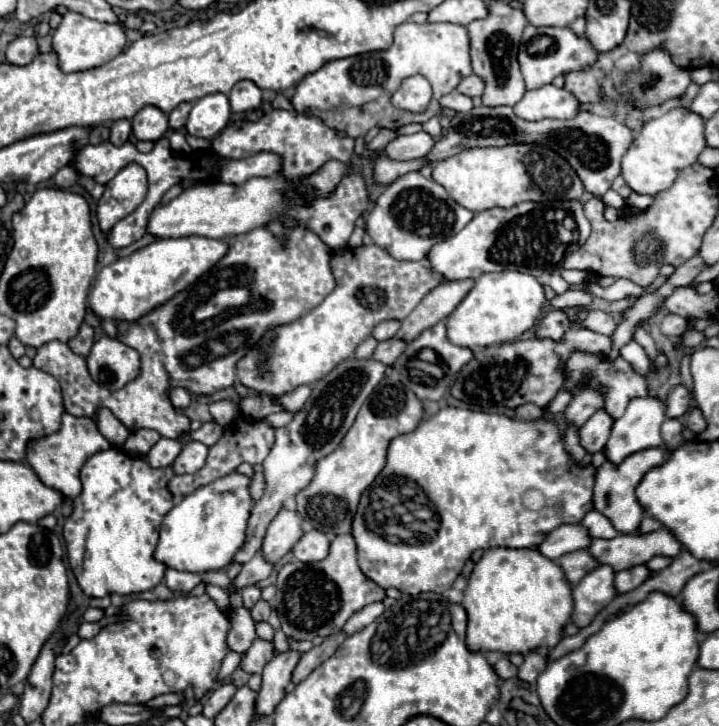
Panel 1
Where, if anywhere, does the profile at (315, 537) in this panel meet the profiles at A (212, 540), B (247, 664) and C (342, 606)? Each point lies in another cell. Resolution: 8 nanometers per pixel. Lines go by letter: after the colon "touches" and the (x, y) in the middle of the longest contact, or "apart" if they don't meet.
A: apart
B: apart
C: touches (317, 560)

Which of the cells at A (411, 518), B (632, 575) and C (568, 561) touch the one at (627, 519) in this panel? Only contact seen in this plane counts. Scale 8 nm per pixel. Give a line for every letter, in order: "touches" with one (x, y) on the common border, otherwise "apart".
A: touches (592, 489)
B: apart
C: apart

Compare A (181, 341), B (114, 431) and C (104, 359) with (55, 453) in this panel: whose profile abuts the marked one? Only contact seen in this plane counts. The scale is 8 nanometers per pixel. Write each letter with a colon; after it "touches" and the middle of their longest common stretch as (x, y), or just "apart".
A: touches (79, 415)
B: touches (102, 434)
C: apart

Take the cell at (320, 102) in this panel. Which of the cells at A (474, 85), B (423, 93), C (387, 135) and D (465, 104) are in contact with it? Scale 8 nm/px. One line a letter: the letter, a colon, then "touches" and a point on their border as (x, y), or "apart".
A: touches (462, 79)
B: touches (399, 86)
C: touches (388, 128)
D: touches (442, 97)

